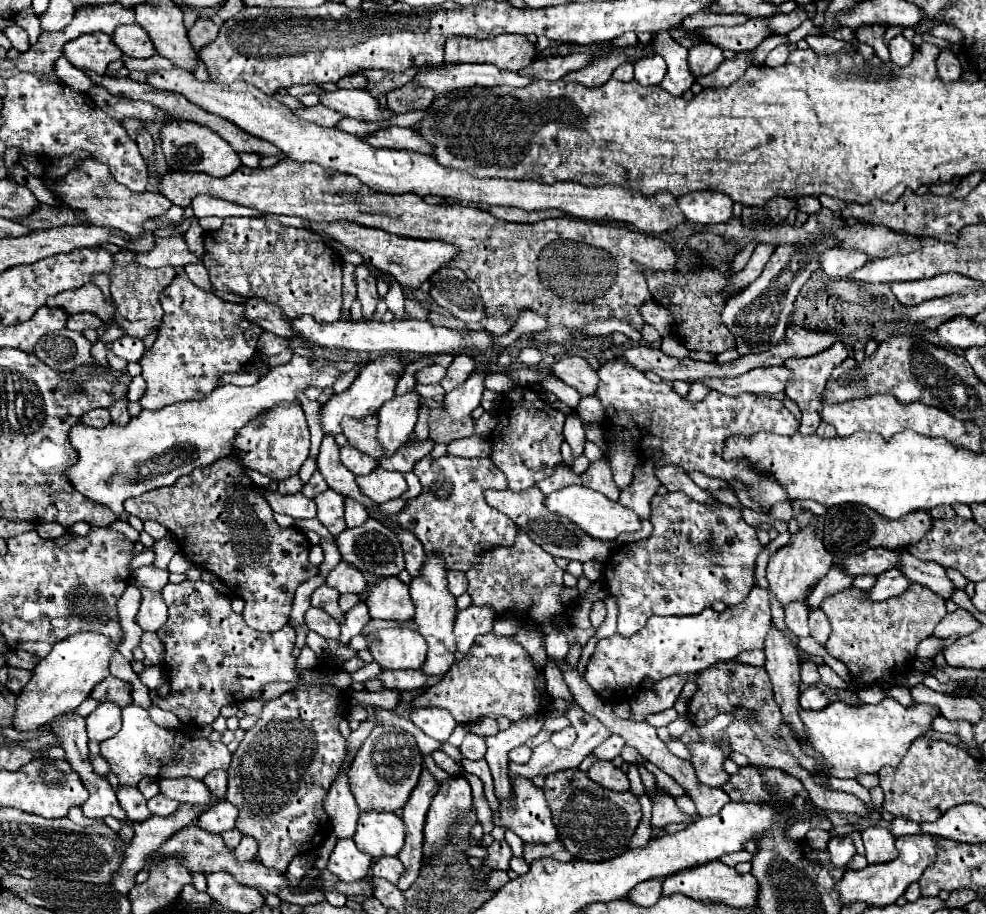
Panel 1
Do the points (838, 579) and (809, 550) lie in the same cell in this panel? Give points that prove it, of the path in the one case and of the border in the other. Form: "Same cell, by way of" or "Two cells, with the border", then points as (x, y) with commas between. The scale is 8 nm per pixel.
Two cells, with the border (805, 604), (815, 585), (825, 577), (834, 564)

